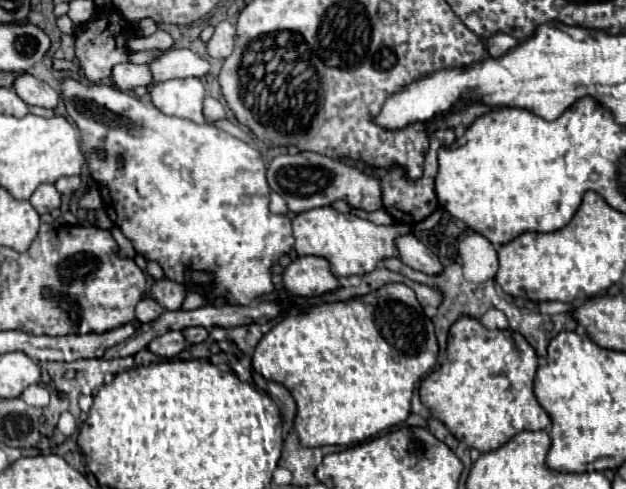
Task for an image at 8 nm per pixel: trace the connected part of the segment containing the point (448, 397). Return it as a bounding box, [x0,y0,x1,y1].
[419,316,551,452]

